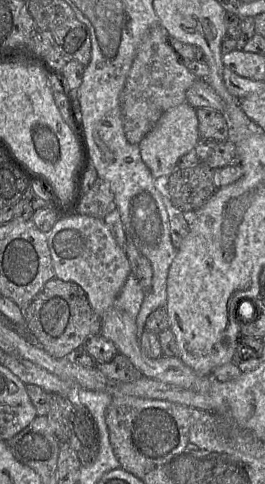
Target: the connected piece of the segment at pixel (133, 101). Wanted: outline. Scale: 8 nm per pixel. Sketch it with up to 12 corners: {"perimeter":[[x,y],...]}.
{"perimeter":[[160,23],[137,49],[120,95],[139,145],[198,80]]}

